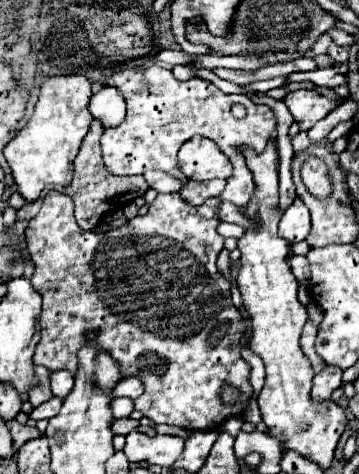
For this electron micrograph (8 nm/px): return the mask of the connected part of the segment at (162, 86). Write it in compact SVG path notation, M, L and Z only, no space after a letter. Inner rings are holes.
M150 66L144 70L120 70L112 74L104 86L114 86L126 102L126 118L116 128L106 128L102 134L102 154L104 164L114 176L142 175L148 170L166 170L186 182L186 176L178 168L178 150L192 136L200 134L214 140L226 158L232 162L234 172L226 180L226 188L220 194L220 200L230 200L236 206L246 206L254 194L252 174L246 166L244 156L240 154L242 146L252 146L256 152L262 152L268 140L276 132L276 116L268 106L254 104L248 96L242 94L224 94L214 84L190 78L188 82L178 82L170 70L162 66ZM242 104L246 108L244 118L234 118L230 108Z

